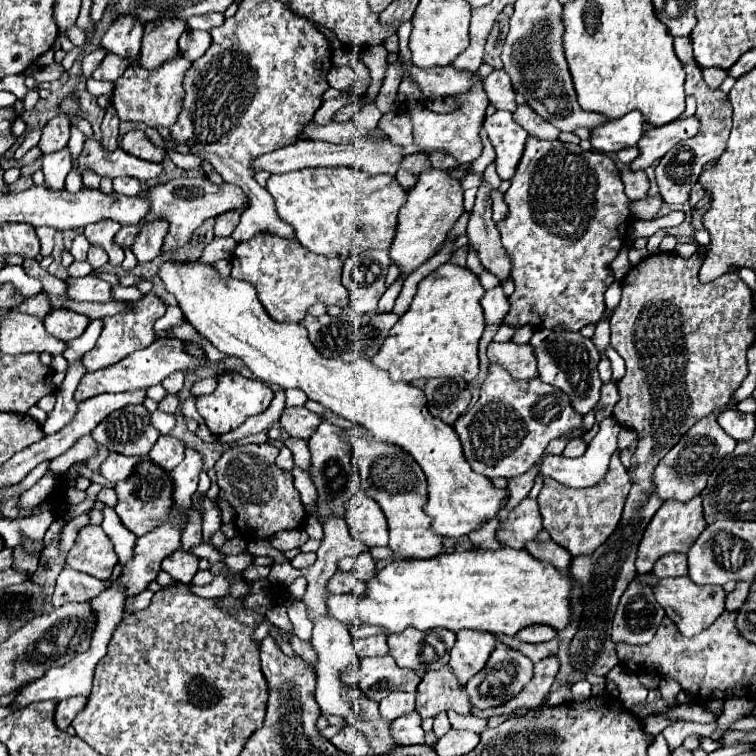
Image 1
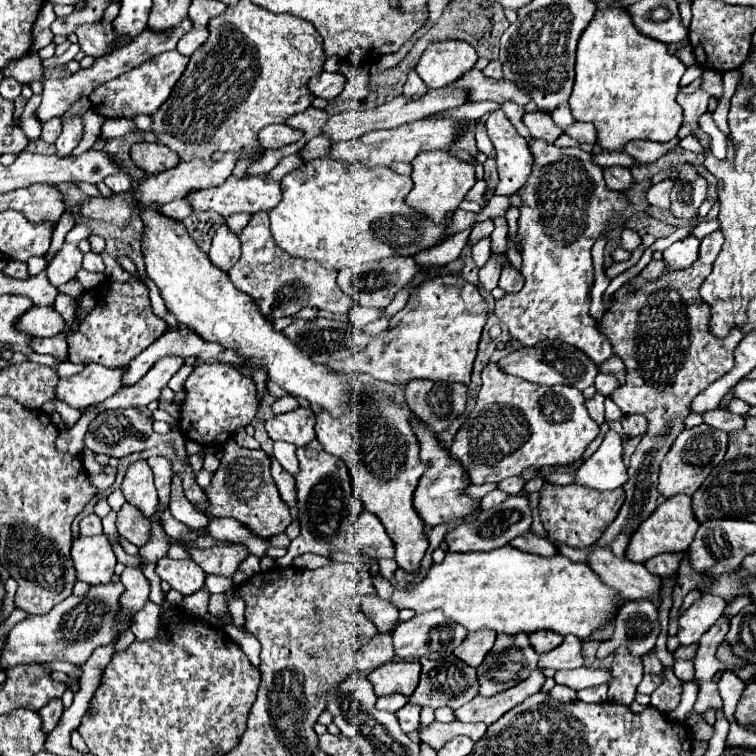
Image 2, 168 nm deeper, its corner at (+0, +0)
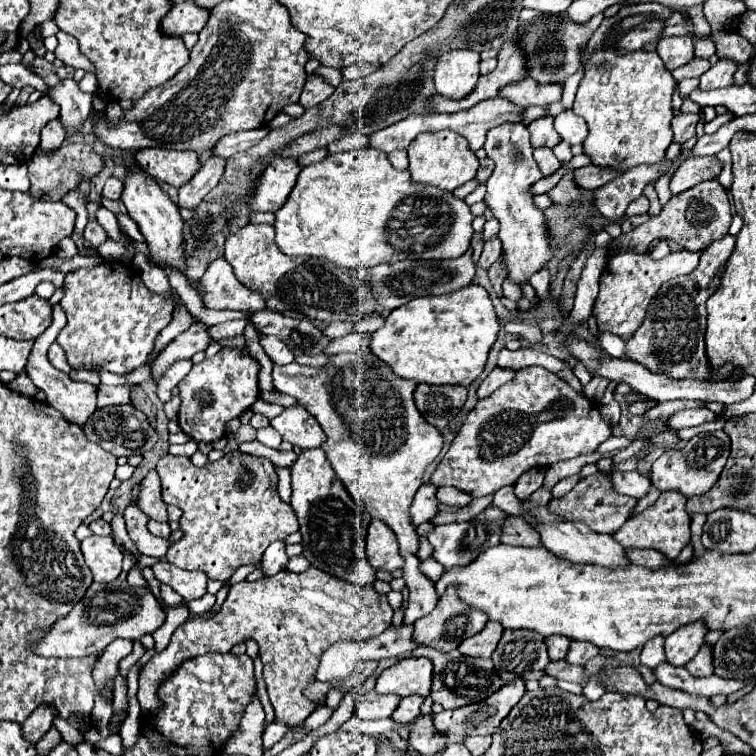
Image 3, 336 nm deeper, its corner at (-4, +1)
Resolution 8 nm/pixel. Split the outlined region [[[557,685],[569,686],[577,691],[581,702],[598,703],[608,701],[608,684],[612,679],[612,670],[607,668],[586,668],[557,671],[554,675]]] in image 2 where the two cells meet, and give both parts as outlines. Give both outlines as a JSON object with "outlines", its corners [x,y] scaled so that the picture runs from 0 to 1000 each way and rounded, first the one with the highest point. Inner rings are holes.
{"outlines":[[[[769,881],[762,885],[737,888],[733,897],[737,906],[753,907],[753,910],[766,914],[778,909],[804,906],[810,898],[810,886]]],[[[798,905],[787,909],[778,909],[763,914],[763,923],[769,929],[791,930],[804,927],[804,906]]]]}

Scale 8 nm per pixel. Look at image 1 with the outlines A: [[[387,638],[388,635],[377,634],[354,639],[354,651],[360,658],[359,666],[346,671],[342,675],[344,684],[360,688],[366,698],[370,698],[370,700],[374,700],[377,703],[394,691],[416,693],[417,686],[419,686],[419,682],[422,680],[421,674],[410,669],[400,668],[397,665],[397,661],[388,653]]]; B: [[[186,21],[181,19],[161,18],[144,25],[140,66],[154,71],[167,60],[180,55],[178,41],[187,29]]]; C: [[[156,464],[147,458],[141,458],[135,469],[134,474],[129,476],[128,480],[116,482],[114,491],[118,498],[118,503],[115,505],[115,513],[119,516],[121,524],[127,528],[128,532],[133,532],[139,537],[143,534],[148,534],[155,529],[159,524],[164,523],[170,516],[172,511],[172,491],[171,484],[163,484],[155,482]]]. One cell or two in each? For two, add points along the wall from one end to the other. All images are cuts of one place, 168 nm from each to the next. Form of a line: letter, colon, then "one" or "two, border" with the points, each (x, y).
A: two, border (387, 653), (378, 656), (365, 656), (360, 659)
B: one
C: one

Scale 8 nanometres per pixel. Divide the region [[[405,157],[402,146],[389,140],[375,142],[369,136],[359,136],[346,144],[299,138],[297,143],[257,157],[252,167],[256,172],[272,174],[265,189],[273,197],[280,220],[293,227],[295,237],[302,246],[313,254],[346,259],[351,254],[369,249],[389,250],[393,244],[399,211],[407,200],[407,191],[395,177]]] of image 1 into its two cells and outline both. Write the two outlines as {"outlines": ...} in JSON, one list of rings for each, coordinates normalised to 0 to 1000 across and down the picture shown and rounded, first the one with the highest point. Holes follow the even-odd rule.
{"outlines":[[[[475,180],[475,183],[470,183],[458,190],[440,190],[421,185],[397,185],[396,183],[393,189],[382,190],[376,193],[376,196],[368,196],[362,201],[340,208],[333,216],[333,221],[339,228],[352,226],[360,231],[378,230],[380,228],[403,222],[448,220],[471,222],[471,225],[484,228],[489,233],[499,233],[500,230],[522,231],[536,208],[532,193],[520,190],[515,185],[496,188],[488,180]]],[[[462,220],[403,222],[358,231],[351,250],[361,261],[370,291],[388,300],[390,313],[399,325],[414,336],[448,343],[488,329],[515,331],[526,299],[529,275],[538,265],[538,253],[533,251],[522,231],[489,233]]]]}

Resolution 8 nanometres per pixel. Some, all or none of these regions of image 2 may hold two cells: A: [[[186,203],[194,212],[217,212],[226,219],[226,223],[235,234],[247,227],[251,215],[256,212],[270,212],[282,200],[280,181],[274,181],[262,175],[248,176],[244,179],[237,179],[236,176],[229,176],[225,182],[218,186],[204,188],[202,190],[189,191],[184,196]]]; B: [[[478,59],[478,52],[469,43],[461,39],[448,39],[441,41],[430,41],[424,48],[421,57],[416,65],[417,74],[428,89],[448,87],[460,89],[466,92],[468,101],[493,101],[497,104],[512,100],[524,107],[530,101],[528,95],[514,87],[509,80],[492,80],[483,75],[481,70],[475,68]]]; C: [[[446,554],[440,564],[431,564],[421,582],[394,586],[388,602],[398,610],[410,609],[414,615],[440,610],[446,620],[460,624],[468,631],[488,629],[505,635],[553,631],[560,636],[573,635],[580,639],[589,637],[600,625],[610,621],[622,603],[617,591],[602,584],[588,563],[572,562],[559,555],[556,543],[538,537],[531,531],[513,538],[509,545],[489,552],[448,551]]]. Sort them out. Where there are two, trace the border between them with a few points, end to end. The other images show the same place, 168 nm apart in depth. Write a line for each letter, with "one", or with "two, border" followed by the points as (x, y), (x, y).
A: two, border (250, 215), (242, 212), (230, 215), (226, 219)
B: two, border (474, 67), (471, 67), (454, 79), (448, 86)
C: two, border (509, 545), (536, 555), (558, 555)

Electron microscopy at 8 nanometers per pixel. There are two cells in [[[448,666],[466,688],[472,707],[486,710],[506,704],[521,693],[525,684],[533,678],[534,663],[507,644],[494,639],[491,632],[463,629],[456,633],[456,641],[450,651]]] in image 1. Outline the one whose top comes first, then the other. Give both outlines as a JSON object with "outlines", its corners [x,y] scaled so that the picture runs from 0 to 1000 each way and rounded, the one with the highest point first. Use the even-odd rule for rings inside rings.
{"outlines":[[[[612,832],[603,837],[593,881],[610,906],[618,906],[618,902],[640,884],[655,853],[656,845],[649,836]]],[[[656,848],[655,858],[647,866],[640,884],[614,906],[624,935],[643,939],[669,931],[681,919],[689,917],[694,905],[705,897],[706,877],[671,852]]]]}

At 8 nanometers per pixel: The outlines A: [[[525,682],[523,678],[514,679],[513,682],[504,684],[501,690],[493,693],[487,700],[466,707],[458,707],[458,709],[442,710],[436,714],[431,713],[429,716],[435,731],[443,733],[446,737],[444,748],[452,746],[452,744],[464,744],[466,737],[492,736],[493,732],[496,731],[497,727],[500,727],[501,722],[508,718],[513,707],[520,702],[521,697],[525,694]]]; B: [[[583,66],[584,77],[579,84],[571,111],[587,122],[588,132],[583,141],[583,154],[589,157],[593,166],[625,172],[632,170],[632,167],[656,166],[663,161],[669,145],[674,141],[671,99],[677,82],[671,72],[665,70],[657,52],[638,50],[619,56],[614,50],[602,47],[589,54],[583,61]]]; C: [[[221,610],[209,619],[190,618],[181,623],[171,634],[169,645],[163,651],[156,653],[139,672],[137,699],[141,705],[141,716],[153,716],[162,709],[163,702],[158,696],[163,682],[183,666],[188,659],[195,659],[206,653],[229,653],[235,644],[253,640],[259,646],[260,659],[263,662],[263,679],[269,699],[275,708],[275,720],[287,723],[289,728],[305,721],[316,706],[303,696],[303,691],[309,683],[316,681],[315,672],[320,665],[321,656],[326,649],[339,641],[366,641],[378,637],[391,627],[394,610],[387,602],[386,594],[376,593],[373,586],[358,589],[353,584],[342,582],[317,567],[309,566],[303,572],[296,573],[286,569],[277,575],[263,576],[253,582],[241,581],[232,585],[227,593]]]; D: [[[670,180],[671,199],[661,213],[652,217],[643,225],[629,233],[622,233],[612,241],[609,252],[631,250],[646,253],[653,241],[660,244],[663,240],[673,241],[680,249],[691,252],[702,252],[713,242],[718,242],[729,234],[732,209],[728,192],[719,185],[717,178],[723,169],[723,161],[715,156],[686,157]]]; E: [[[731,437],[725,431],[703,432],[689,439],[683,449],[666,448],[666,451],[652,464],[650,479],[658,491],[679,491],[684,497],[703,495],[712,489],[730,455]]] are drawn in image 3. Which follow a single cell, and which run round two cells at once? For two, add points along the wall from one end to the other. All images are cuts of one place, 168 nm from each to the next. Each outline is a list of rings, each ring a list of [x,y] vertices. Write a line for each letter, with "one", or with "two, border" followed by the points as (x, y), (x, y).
A: one
B: one
C: one
D: two, border (716, 180), (700, 182), (673, 196)
E: one

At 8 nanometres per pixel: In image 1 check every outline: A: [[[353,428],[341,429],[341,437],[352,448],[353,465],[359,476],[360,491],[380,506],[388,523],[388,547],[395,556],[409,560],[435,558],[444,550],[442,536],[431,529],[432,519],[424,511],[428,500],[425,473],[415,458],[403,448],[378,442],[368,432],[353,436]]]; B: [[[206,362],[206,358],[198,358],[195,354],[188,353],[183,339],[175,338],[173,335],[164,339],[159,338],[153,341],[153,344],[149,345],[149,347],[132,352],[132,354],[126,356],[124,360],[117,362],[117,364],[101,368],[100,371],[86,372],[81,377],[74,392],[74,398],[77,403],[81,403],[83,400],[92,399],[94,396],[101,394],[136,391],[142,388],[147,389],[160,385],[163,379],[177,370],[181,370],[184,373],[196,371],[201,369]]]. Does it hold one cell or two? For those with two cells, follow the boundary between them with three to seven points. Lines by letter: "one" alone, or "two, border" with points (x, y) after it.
A: one
B: one

